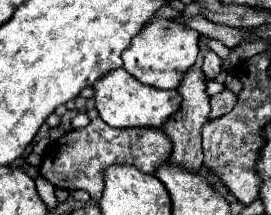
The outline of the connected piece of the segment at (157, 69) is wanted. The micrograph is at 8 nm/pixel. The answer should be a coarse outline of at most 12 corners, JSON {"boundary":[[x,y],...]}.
{"boundary":[[153,18],[123,52],[123,68],[177,88],[199,54],[199,32]]}

